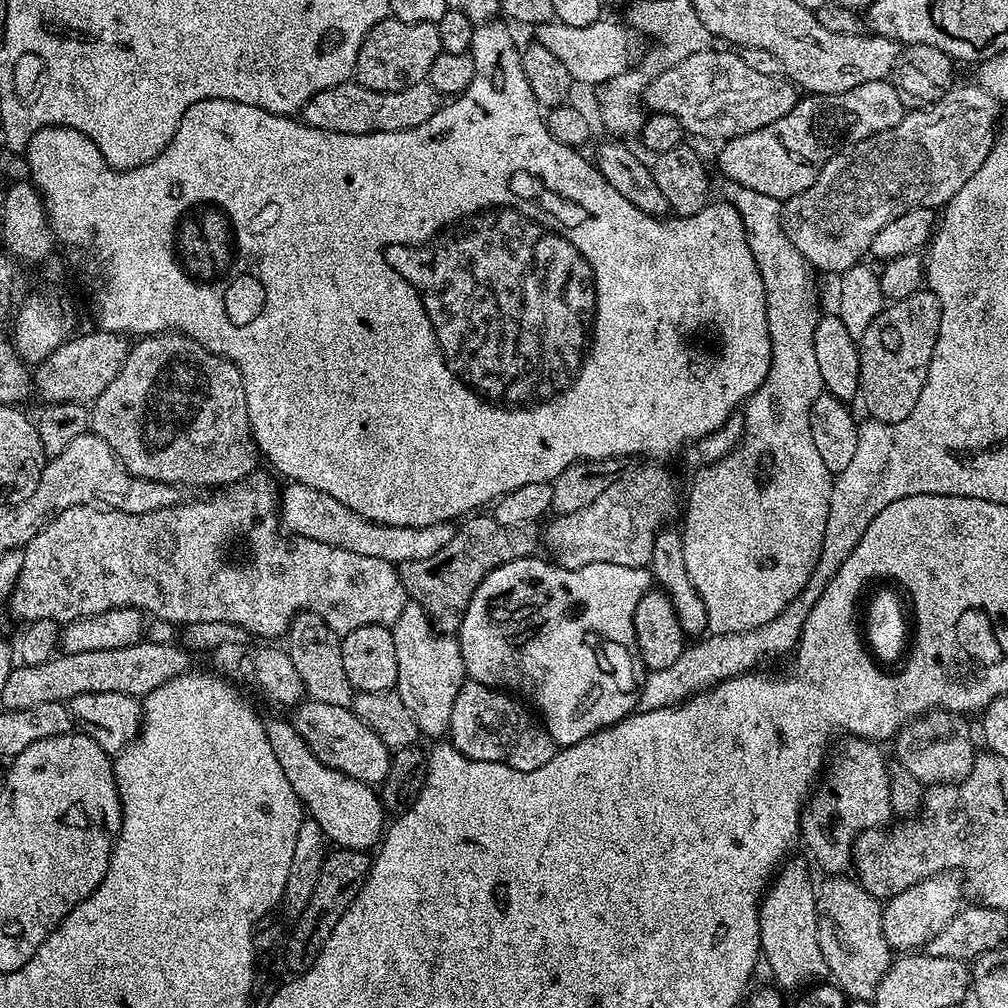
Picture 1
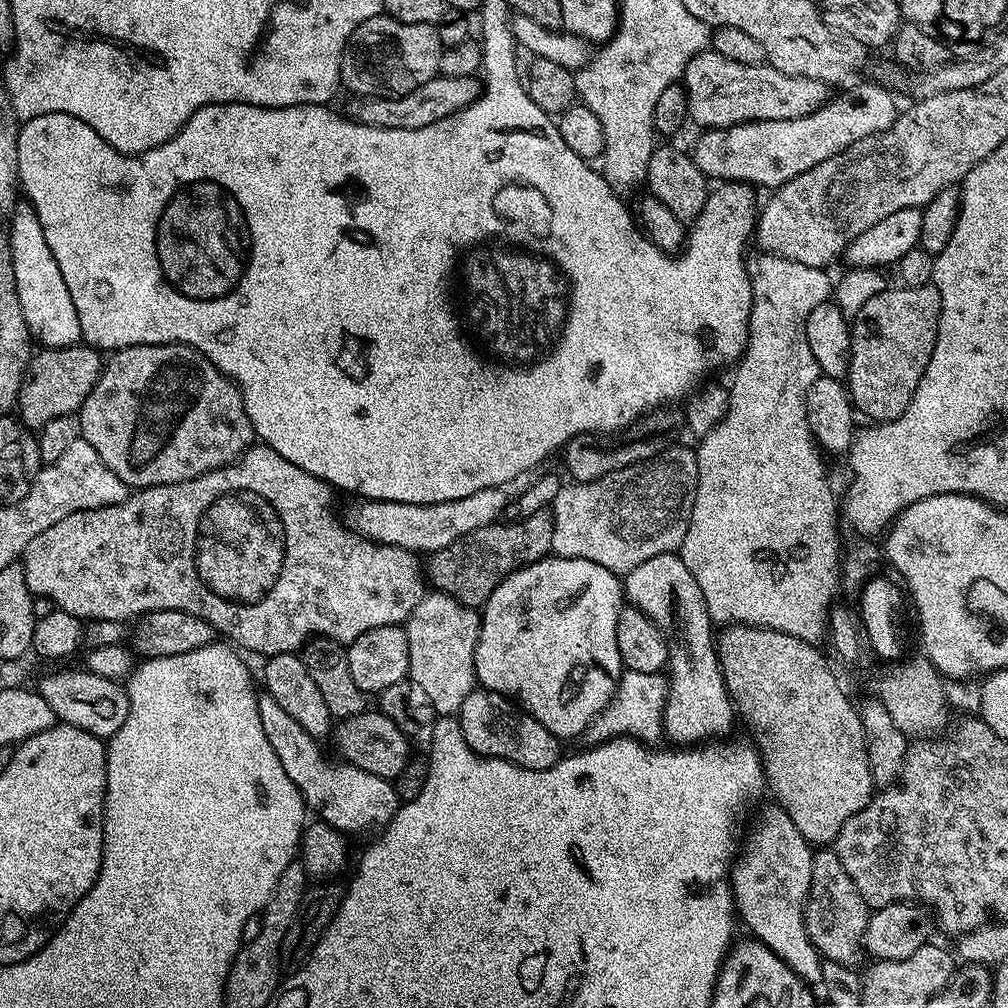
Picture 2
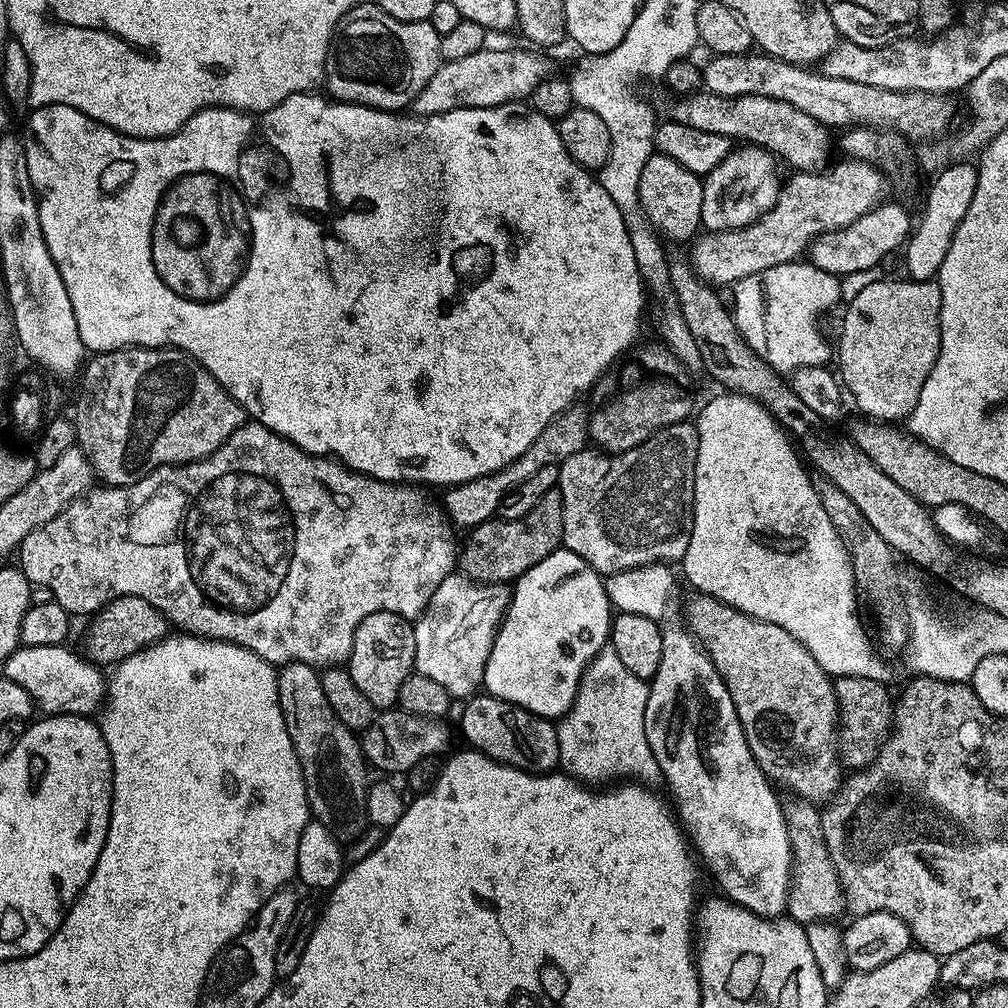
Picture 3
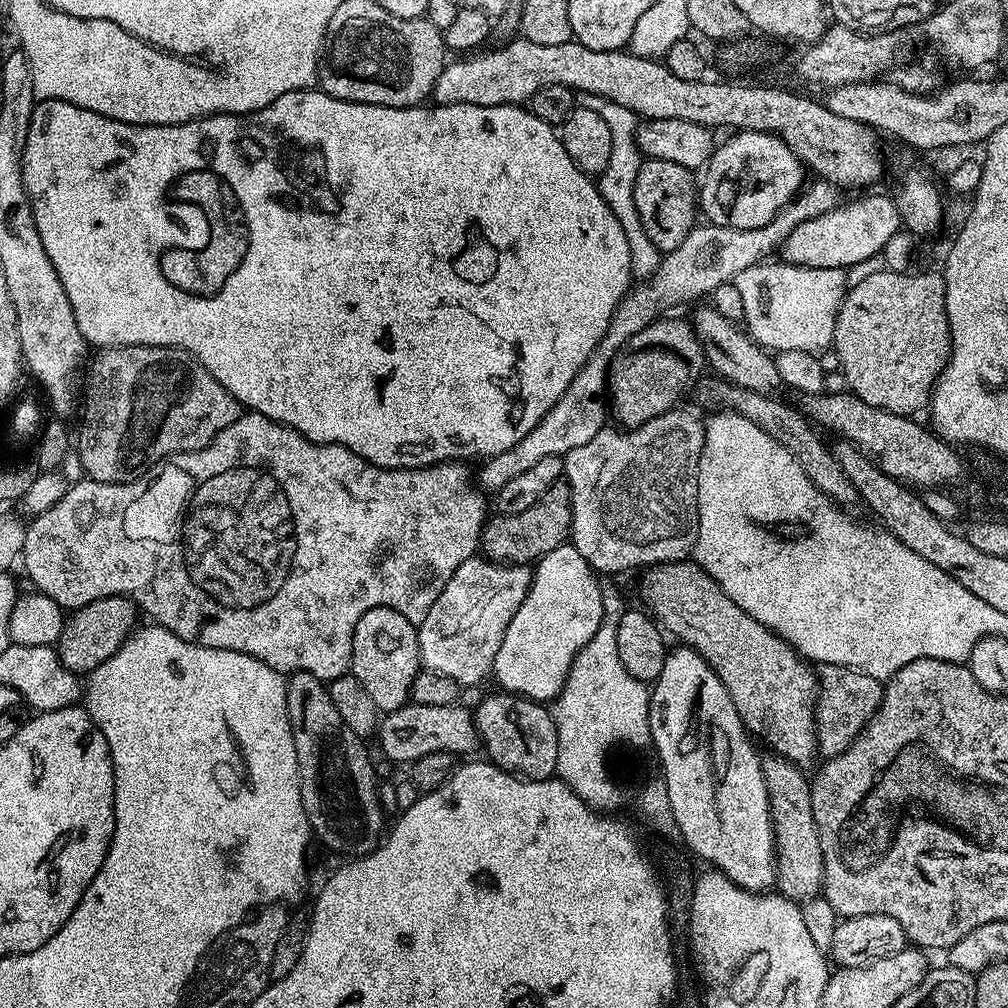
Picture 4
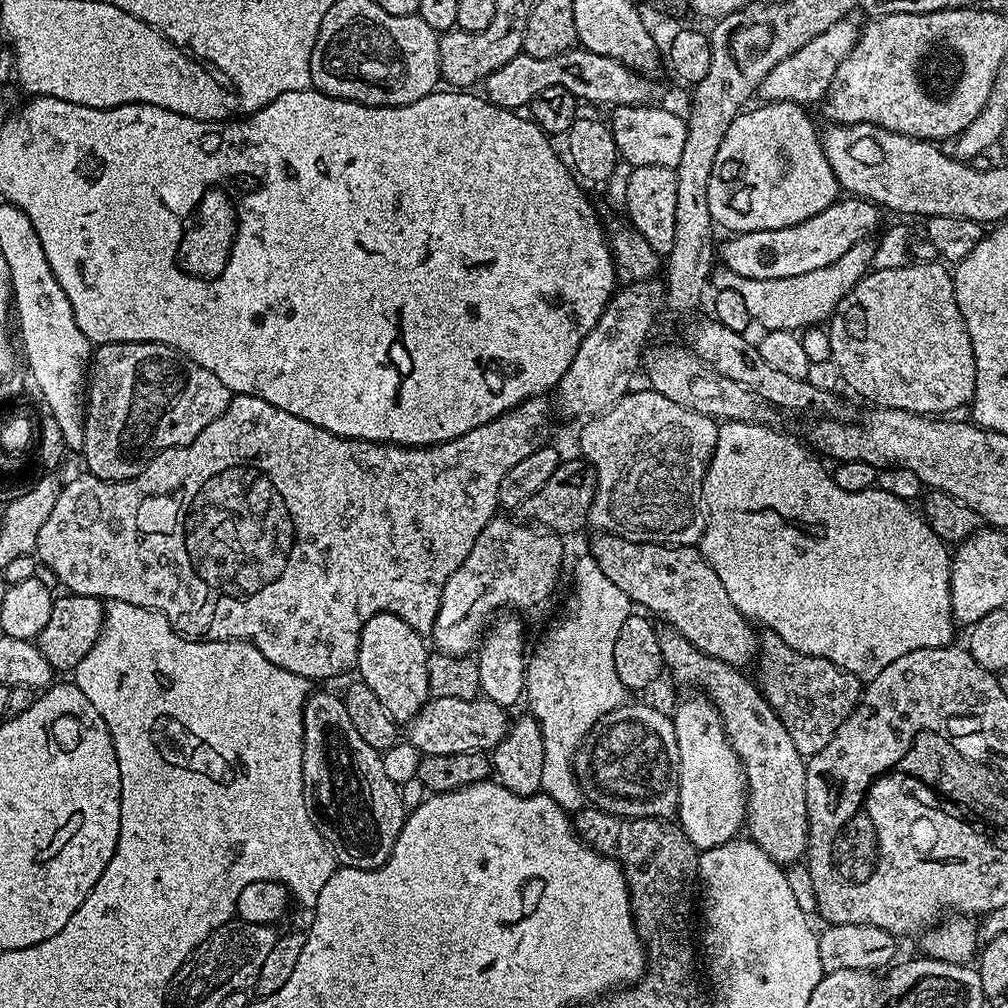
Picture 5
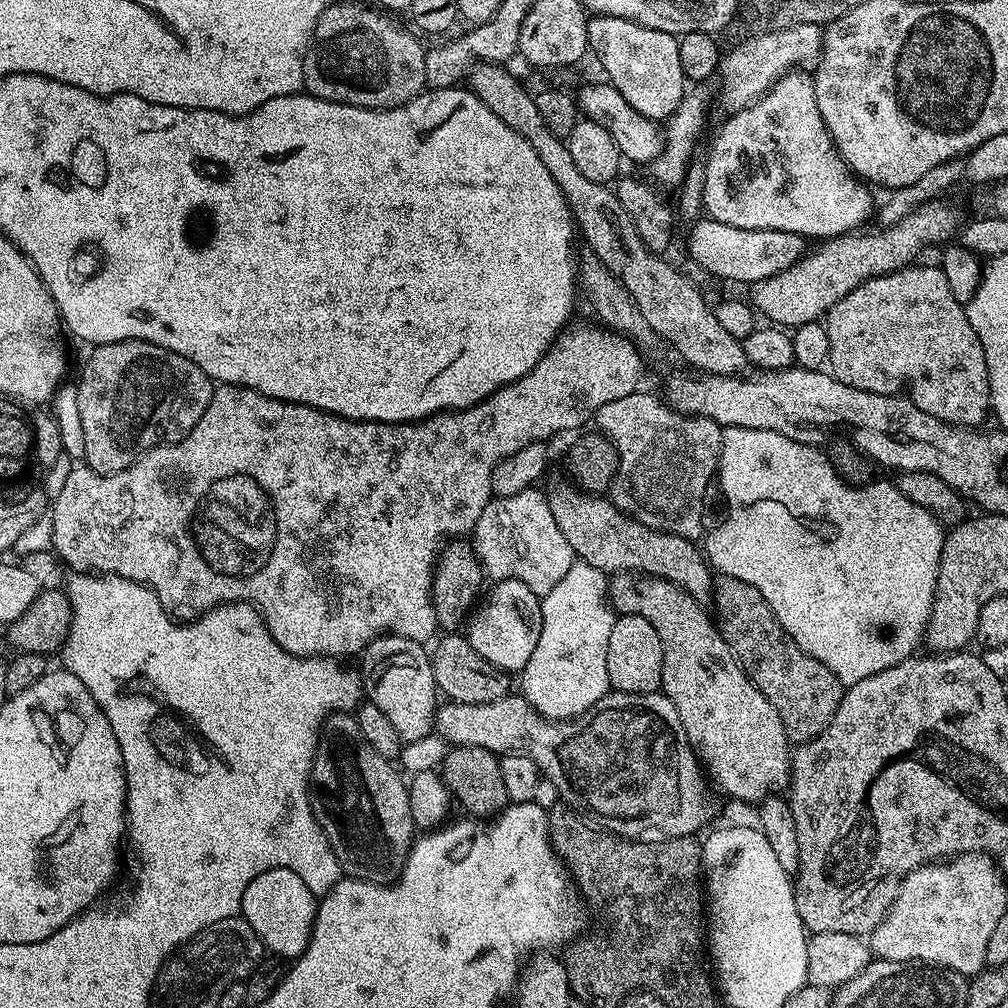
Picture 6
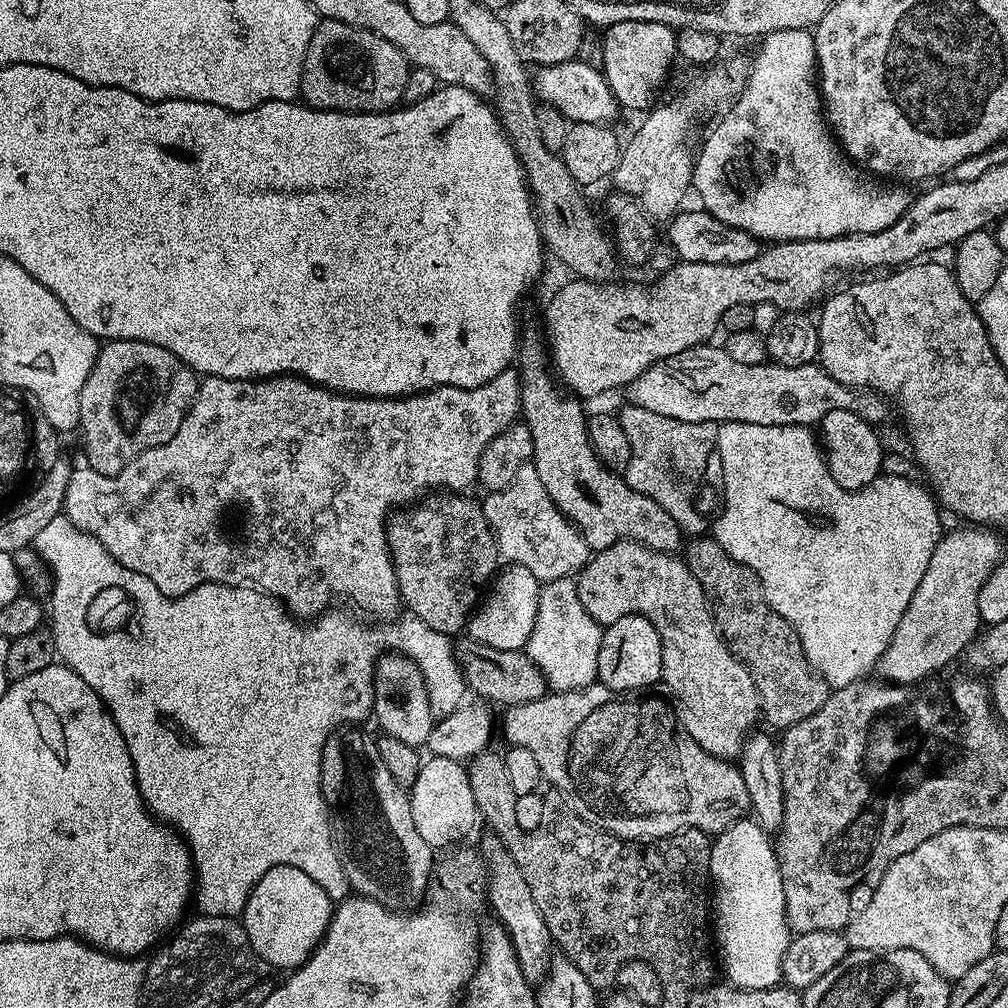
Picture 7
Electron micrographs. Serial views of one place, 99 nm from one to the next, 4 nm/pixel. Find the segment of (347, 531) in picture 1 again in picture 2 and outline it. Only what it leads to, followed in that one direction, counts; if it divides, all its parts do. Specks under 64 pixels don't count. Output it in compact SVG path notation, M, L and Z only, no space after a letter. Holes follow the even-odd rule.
M499 484L486 489L474 490L466 498L447 500L437 504L403 504L389 500L365 500L352 502L342 515L349 532L356 532L376 544L389 544L395 548L405 548L417 554L431 554L458 542L470 530L490 526L501 519L504 507L509 507L513 499L512 484Z

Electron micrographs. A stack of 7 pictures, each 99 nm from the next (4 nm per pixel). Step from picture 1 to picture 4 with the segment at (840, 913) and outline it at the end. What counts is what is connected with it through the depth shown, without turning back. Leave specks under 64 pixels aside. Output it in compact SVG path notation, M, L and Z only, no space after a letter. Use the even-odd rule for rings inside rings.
M775 754L762 760L764 781L770 802L772 829L776 839L776 884L779 895L789 900L803 902L811 896L821 895L824 887L824 859L822 842L818 838L818 826L814 822L812 785L797 765Z

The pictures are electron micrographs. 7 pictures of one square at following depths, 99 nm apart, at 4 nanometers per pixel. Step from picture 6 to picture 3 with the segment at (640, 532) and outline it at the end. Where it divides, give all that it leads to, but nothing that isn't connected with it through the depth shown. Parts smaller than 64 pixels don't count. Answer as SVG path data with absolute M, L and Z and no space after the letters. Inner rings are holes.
M696 594L693 597L691 633L714 662L722 682L726 682L734 710L738 710L738 722L742 722L746 742L760 769L773 785L781 789L789 788L796 795L793 797L801 801L831 801L842 788L842 756L838 751L840 707L836 701L833 677L822 670L814 654L810 654L810 650L806 650L806 646L802 646L794 634L782 630L782 626L774 626L774 622L762 622L709 596Z

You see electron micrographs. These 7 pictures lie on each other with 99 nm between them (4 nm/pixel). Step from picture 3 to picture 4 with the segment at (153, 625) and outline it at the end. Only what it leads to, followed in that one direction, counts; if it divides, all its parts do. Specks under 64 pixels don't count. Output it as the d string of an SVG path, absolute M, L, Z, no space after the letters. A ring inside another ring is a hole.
M107 596L75 609L65 619L64 629L54 647L60 661L72 672L91 674L106 658L113 656L137 627L138 608L127 596Z

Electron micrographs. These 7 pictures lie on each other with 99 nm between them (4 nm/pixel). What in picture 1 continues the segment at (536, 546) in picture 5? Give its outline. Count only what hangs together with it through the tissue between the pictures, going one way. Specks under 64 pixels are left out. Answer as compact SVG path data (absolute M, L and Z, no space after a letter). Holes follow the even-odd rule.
M411 602L405 606L402 614L398 614L398 618L390 627L394 638L394 654L398 658L398 678L395 691L404 695L406 710L412 712L416 724L425 737L443 737L450 726L450 710L454 710L454 698L458 698L460 687L464 685L466 679L459 639L455 635L438 632L428 619L428 612L422 610L420 604Z

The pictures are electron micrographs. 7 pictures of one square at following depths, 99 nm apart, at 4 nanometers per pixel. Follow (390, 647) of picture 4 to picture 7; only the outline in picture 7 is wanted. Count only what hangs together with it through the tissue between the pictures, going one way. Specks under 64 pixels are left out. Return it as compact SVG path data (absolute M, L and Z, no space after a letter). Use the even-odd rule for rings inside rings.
M392 650L376 661L374 678L374 698L372 699L374 721L383 735L398 738L398 742L427 745L431 730L437 724L437 717L432 714L428 687L422 670L411 656L402 656Z

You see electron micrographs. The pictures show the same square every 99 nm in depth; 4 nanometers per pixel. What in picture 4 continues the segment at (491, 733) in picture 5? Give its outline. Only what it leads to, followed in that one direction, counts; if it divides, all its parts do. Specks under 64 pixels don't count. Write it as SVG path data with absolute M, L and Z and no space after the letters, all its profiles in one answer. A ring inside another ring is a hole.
M411 702L387 713L378 729L380 748L396 764L411 765L413 760L435 752L472 752L478 748L476 722L473 713L462 705L422 706Z

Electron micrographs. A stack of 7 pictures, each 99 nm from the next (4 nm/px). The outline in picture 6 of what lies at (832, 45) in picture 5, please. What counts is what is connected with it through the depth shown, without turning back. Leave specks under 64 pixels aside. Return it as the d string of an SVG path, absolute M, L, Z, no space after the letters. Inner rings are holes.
M791 24L788 28L773 27L771 31L752 36L723 53L718 76L724 79L725 113L749 108L756 100L762 99L785 72L815 65L819 60L820 51L824 49L824 28L821 25Z

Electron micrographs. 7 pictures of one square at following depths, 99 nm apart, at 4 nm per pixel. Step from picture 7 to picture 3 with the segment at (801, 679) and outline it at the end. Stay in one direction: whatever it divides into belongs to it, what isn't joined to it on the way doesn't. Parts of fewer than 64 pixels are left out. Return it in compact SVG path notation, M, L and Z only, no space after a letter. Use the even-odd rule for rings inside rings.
M841 676L835 685L836 701L840 707L838 726L842 731L842 758L852 770L863 770L875 763L880 748L894 727L894 696L888 693L884 680L874 678Z

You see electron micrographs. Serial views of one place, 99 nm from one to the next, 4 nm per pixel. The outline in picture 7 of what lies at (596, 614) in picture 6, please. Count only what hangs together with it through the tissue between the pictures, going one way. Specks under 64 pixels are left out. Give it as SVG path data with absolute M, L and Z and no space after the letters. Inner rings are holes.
M567 576L566 578L549 580L541 587L537 620L534 622L533 632L529 636L526 656L532 661L535 671L541 672L539 675L542 677L543 683L552 692L573 692L580 688L578 687L578 680L596 678L598 674L598 650L602 646L603 637L600 623L594 618L590 618L590 614L586 614L586 606L582 606L582 602L578 598L576 580L573 577Z

